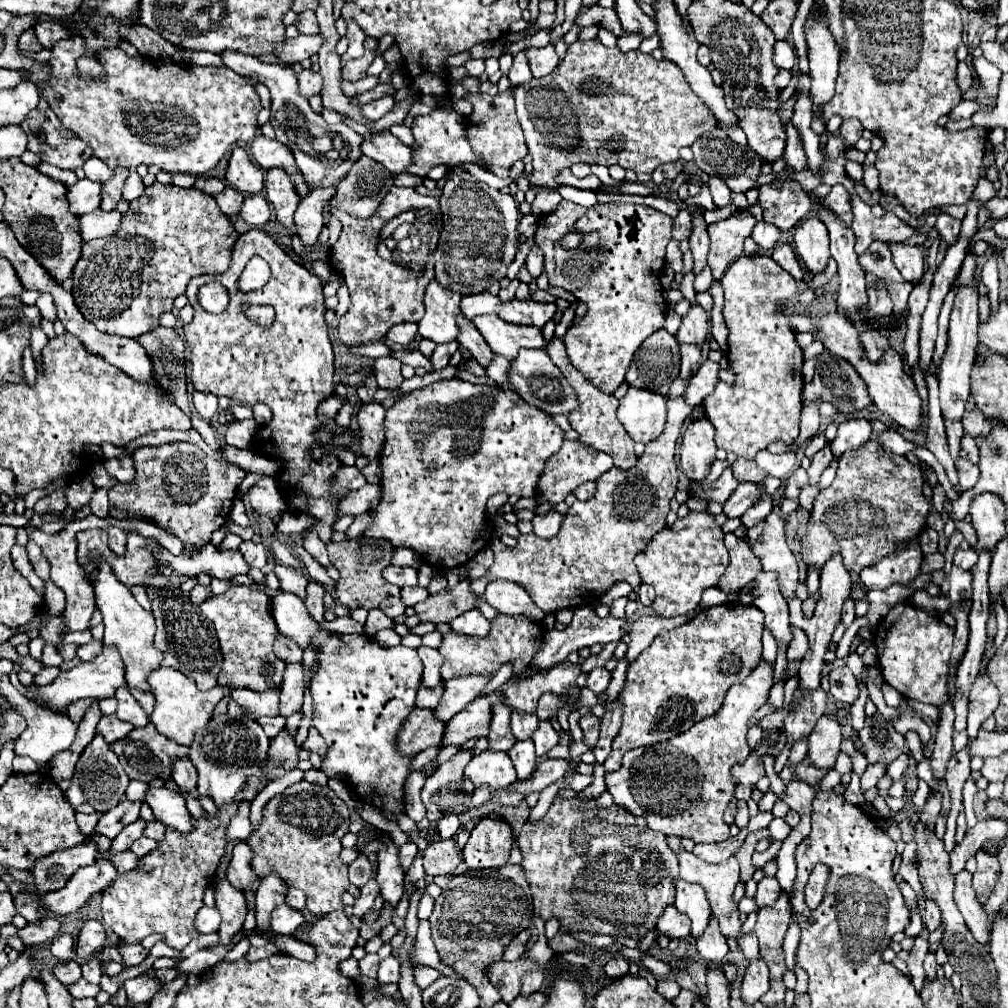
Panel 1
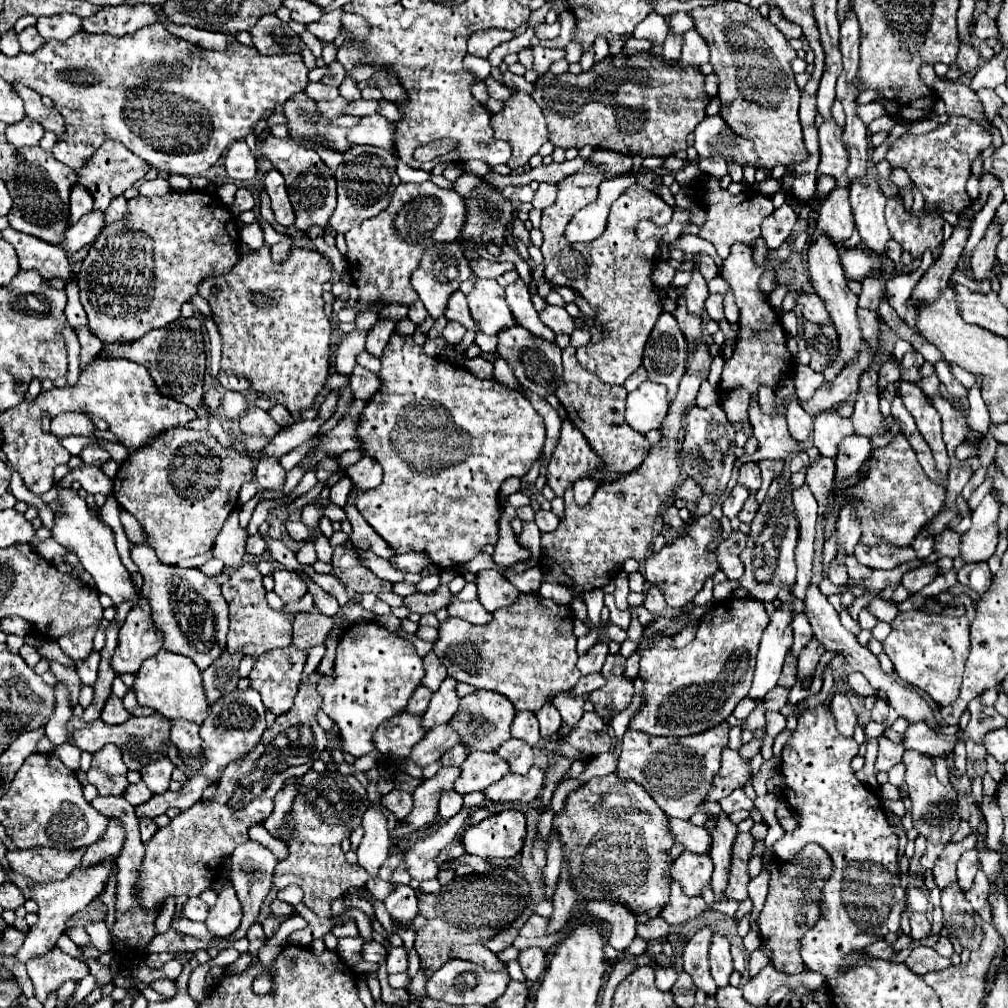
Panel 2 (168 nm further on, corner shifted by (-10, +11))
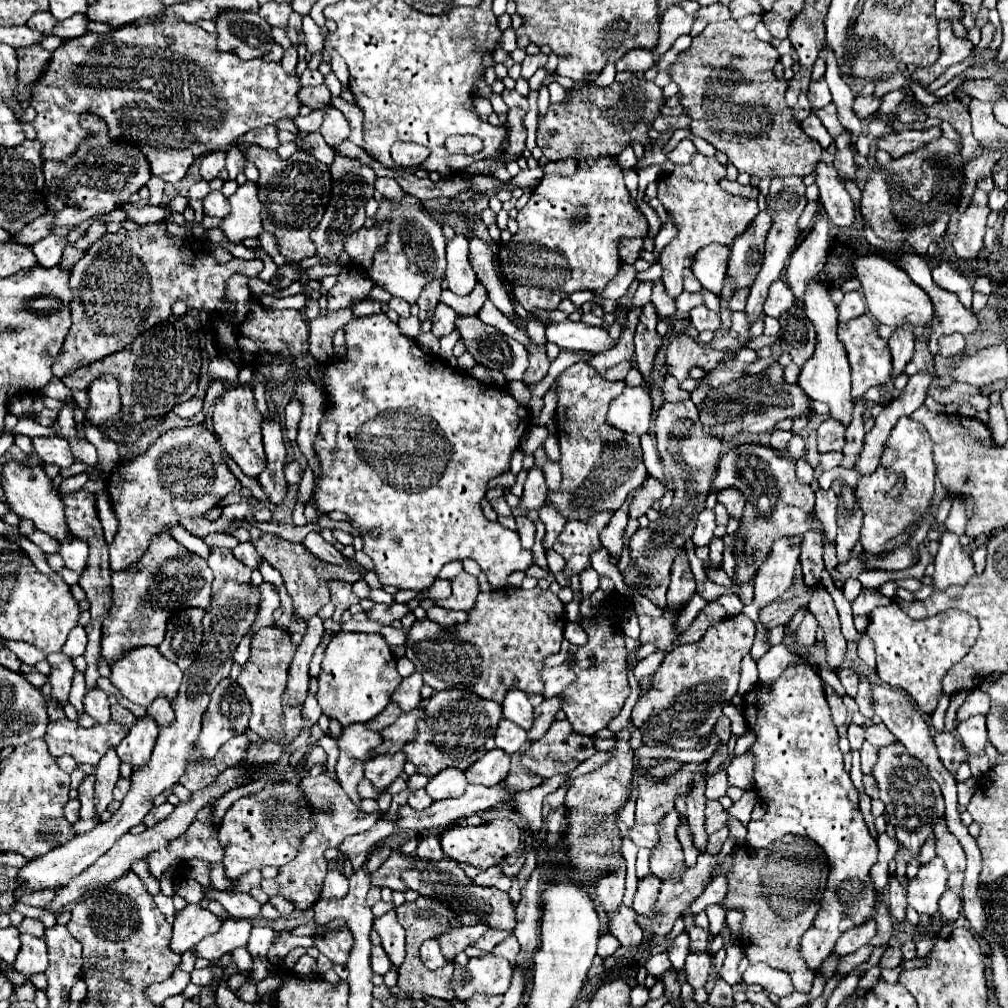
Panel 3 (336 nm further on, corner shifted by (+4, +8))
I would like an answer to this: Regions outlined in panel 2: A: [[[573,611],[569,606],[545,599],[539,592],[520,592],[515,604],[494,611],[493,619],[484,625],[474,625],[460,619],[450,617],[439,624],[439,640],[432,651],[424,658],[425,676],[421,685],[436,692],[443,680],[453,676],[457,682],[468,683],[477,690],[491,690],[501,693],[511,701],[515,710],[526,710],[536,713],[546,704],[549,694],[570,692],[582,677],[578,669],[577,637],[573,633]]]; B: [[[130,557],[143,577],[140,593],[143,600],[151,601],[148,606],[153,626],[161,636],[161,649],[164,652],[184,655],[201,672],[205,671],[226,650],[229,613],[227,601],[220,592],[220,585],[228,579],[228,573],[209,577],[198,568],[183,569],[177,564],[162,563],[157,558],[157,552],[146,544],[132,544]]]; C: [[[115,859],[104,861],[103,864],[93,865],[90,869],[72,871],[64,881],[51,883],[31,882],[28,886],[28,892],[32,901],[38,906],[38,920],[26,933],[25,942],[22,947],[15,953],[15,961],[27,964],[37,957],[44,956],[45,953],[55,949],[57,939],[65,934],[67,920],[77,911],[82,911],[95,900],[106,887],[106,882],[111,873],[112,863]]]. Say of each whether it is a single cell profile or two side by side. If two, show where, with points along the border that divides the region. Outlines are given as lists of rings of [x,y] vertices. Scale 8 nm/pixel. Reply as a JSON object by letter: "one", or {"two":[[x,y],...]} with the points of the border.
{"A":{"two":[[432,649],[441,662],[448,675]]},"B":"one","C":"one"}

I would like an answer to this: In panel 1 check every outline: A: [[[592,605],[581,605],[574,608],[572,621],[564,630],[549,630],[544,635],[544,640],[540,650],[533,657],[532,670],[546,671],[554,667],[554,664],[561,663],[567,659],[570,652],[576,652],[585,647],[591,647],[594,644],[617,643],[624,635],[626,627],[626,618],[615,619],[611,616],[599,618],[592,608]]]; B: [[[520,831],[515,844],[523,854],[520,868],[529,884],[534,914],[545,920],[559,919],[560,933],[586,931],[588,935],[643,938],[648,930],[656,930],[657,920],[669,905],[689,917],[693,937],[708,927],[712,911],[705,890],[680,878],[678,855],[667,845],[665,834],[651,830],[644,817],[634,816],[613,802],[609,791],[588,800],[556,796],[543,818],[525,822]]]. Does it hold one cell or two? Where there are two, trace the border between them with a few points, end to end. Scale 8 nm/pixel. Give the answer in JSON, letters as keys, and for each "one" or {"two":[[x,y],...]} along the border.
{"A":"one","B":{"two":[[679,877],[673,882],[675,890],[673,896],[674,904]]}}

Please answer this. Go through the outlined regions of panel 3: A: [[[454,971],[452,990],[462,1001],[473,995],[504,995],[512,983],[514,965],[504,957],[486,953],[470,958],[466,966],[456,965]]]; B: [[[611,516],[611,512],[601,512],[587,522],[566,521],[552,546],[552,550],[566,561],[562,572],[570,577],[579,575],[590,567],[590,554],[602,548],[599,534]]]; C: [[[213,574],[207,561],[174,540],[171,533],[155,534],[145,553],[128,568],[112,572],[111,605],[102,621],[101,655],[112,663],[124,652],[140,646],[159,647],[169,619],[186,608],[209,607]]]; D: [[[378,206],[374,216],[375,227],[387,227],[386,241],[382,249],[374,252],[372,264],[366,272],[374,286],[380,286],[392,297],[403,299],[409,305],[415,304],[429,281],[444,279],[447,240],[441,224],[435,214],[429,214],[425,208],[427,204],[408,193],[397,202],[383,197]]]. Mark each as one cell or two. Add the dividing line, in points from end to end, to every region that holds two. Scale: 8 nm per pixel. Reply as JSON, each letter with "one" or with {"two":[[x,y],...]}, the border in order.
{"A":"one","B":"one","C":"one","D":"one"}

